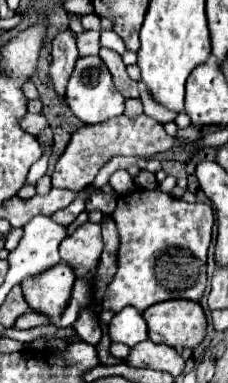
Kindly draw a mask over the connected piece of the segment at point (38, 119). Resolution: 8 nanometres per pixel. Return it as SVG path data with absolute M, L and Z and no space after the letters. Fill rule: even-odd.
M26 114L26 116L20 120L20 126L22 126L26 132L30 132L32 136L38 136L40 130L48 126L48 122L46 122L46 118L44 118L42 114Z

